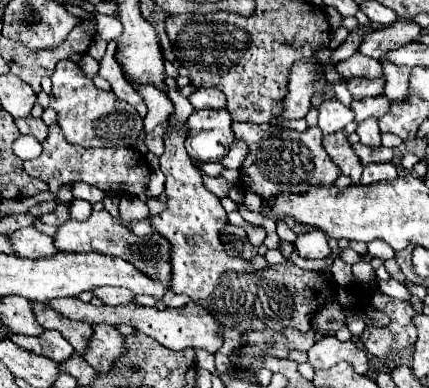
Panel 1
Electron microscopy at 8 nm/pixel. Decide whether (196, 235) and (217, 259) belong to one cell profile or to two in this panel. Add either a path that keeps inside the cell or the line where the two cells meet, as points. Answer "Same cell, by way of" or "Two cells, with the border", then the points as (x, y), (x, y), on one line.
Same cell, by way of (207, 249)

